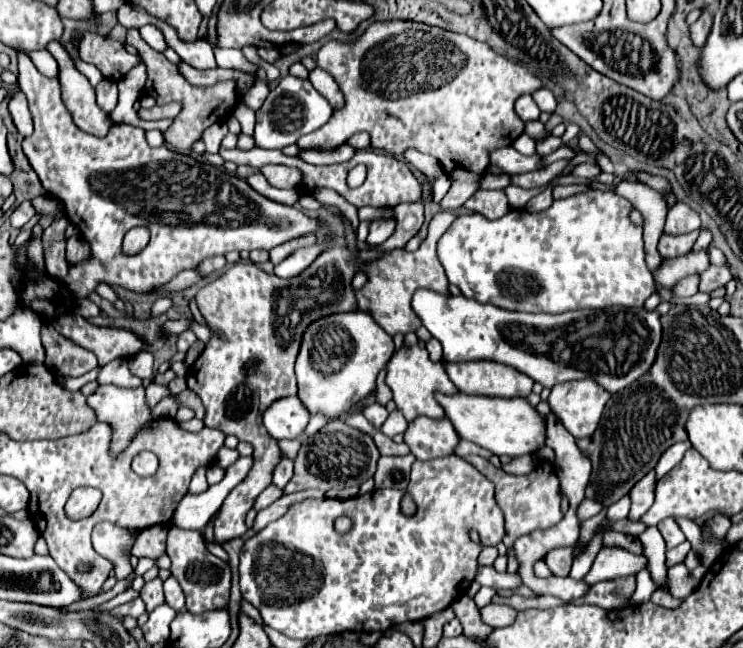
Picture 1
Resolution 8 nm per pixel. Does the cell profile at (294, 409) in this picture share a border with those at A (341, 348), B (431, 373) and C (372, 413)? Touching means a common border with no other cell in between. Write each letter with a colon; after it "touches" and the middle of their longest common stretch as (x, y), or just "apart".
A: touches (304, 404)
B: apart
C: apart

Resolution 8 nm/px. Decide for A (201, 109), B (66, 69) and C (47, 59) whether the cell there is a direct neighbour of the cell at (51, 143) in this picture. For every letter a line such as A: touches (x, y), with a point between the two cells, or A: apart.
A: touches (177, 151)
B: touches (71, 116)
C: touches (38, 69)

